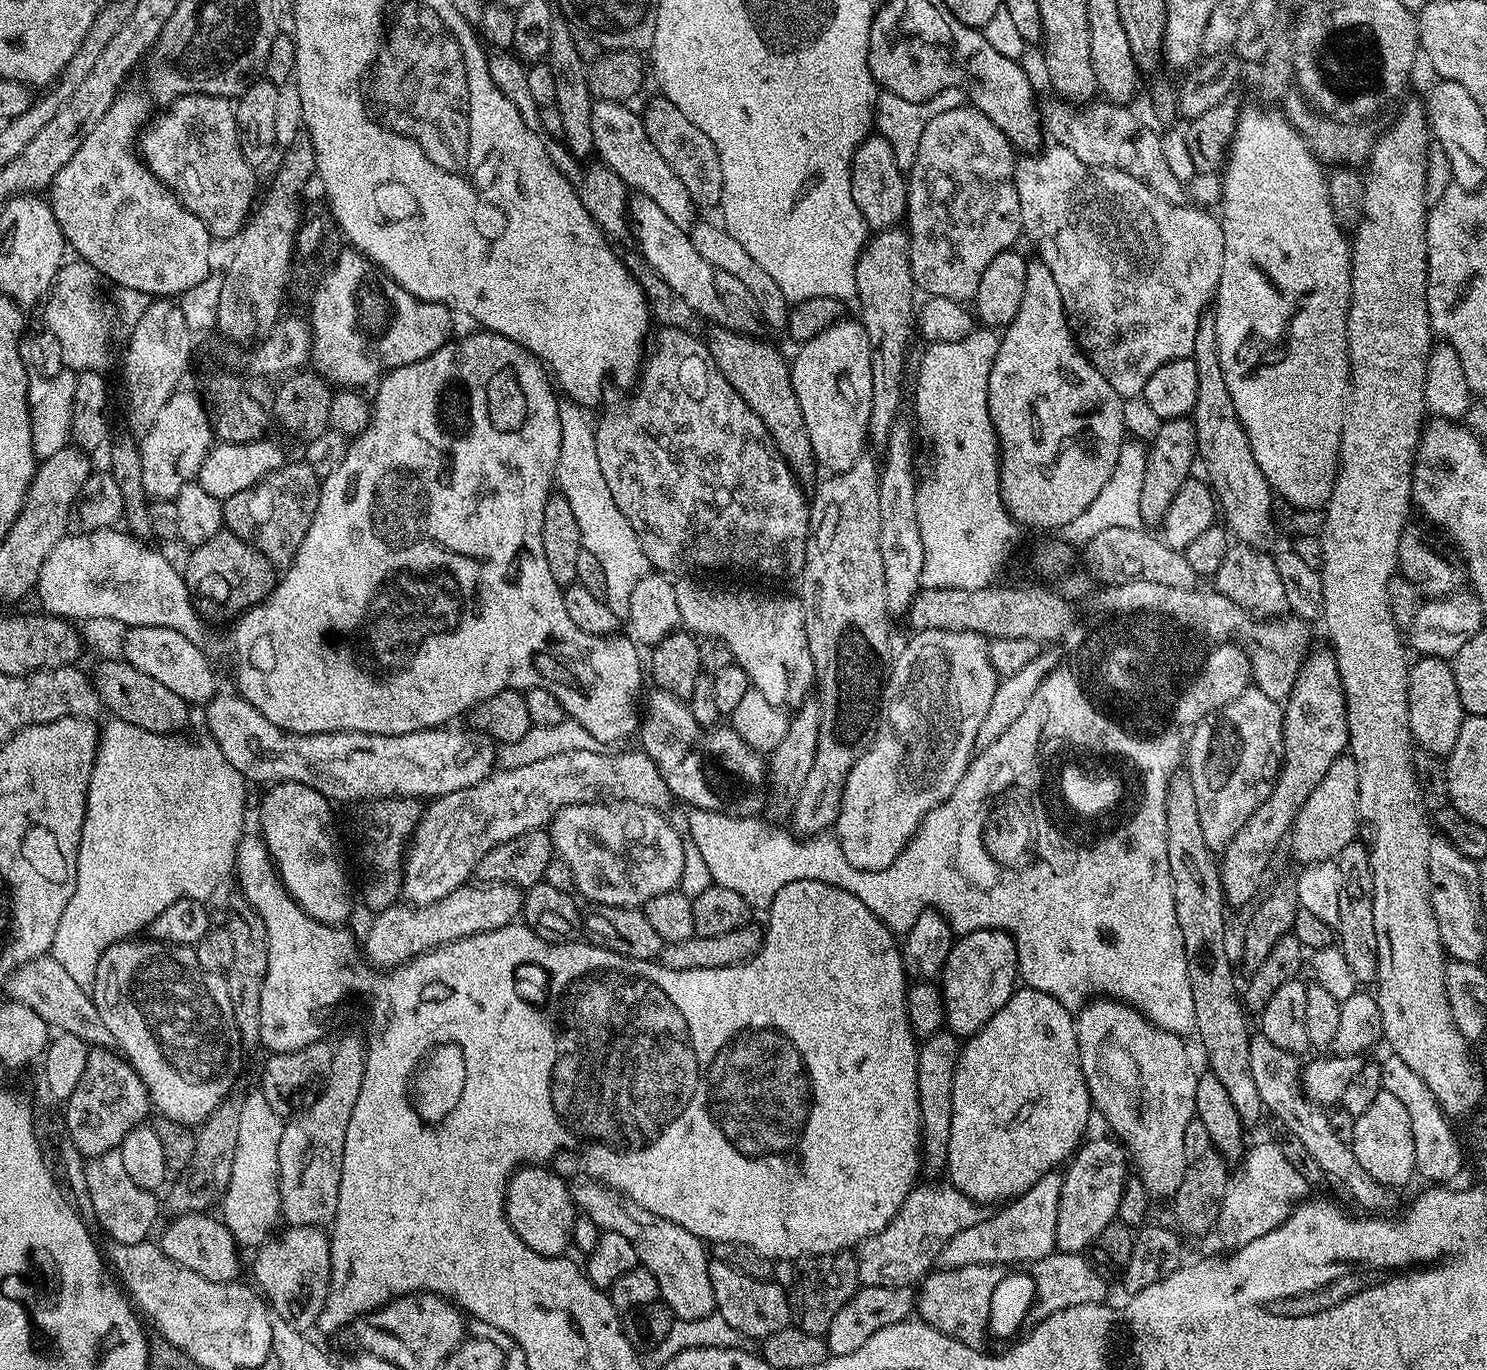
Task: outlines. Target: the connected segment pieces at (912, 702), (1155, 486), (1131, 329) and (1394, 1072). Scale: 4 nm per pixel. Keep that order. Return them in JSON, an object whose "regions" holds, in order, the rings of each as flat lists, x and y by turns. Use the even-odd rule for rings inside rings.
{"regions":[[[933,628,925,632,916,632,913,637,913,640,901,652,899,649,898,655,892,661,892,670,888,673,888,682,884,686,882,711,878,716,876,737,872,740,872,747,861,756,860,761,852,767,846,778,840,813,836,816,834,825,834,835,842,846,842,854,846,854,846,858,854,867,862,870,882,870,886,866,890,866,890,862,894,862,894,858,898,858,904,845,912,839,916,829,923,824,926,813,934,810,938,805,944,804,950,798,950,794,954,794,958,782,962,782,968,765,971,764,976,752,978,726,982,726,982,718,986,718,986,713,990,710,990,702,994,702,994,690,998,683,998,677,996,667,992,665,990,644,985,637,978,632,934,630]],[[1179,416,1173,420,1165,420,1159,426,1161,428,1157,430,1152,444,1150,440,1150,443,1147,445,1148,461,1146,462,1146,470,1142,478,1142,498,1138,498,1138,510,1140,511,1141,521,1145,525,1156,524,1156,526,1163,525,1166,510,1170,508,1170,502,1174,502,1174,494,1178,494,1182,482,1186,482,1193,475,1192,456,1194,460,1194,449,1196,447,1196,428,1193,426,1191,419]],[[1053,143,1051,147,1048,149,1045,147,1035,154,1021,155,1017,159,1016,189,1020,203,1020,223,1023,231,1027,235,1029,232,1036,239,1036,244,1040,247,1039,259,1044,260,1046,266,1050,266,1050,274,1054,274,1054,282,1058,282,1058,294,1062,294,1062,306,1064,313,1068,315,1068,326,1072,329,1072,335,1076,337,1081,352,1098,369,1102,378,1106,378,1106,382,1114,386,1114,390,1121,398,1139,397,1144,391,1146,382,1150,382,1150,374,1154,374,1158,366,1166,366,1166,362,1187,360,1191,357,1194,338,1198,338,1200,319,1209,311,1216,287,1220,284,1224,257,1224,232,1220,229,1220,220,1212,217,1213,213,1203,207,1188,208,1187,203,1171,204,1158,198,1158,194,1154,194,1140,180,1135,180,1130,174,1120,172,1117,168,1090,166,1074,158,1074,154,1070,154,1070,150,1066,150,1061,144]],[[1391,1054,1385,1056,1380,1071,1384,1083,1383,1091,1394,1094,1394,1098,1398,1098,1402,1106,1406,1106,1406,1114,1410,1114,1410,1130,1414,1134,1414,1162,1417,1164,1419,1160,1466,1160,1465,1153,1460,1149,1460,1144,1448,1125,1451,1124,1449,1117,1445,1116,1438,1106,1434,1094,1430,1094,1426,1082,1422,1082,1422,1078,1418,1078,1418,1074,1414,1074,1414,1070,1410,1070,1410,1066,1402,1062,1402,1058]]]}

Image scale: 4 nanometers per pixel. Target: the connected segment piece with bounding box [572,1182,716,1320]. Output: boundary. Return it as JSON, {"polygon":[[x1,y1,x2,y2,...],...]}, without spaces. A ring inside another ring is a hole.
{"polygon":[[580,1182,580,1185,575,1185,572,1188,572,1201,583,1215,590,1217,603,1231,622,1234,622,1238,634,1246,639,1267,650,1270,650,1274,658,1278,660,1300,671,1310,675,1319,706,1318,716,1311,714,1290,710,1286,708,1273,710,1256,699,1236,690,1234,666,1218,653,1216,650,1210,638,1206,638,1202,617,1188,609,1188,599,1182]]}

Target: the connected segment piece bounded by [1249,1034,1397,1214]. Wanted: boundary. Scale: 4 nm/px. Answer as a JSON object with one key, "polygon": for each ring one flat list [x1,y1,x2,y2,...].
{"polygon":[[1259,1034,1249,1039,1249,1048,1250,1074,1254,1074,1254,1086,1258,1086,1258,1094,1265,1109,1269,1113,1272,1111,1281,1120,1277,1121,1287,1131,1293,1132,1302,1141,1302,1146,1306,1146,1306,1150,1310,1150,1318,1166,1322,1166,1325,1177,1329,1181,1337,1180,1362,1207,1368,1208,1364,1210,1372,1214,1391,1213,1388,1211,1395,1206,1397,1193,1362,1170,1362,1162,1354,1158,1351,1144,1340,1141,1334,1130,1330,1130,1329,1113,1304,1095,1304,1089,1300,1086,1302,1064,1296,1061,1299,1060,1297,1053,1282,1050]]}

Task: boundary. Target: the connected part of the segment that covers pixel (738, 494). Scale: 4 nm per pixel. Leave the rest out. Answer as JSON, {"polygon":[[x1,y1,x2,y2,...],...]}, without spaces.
{"polygon":[[661,327,656,336,656,349,647,357,639,377,640,385,632,396,632,404,624,396,607,397,604,408,604,421,595,425,596,449,598,462,602,465,602,474,606,477,606,484,610,486,610,496,622,514,626,514,626,522,638,534,642,550,648,556,649,565,664,574,692,574,695,568,745,568,748,572,761,572,764,576,788,576,799,574,804,570,806,546,810,535,810,500,800,489,801,481,784,460,784,455,776,449,774,438,766,430,762,418,746,406,746,402,736,393,734,386,726,382,722,370,714,362,707,343,691,331,682,328]]}

